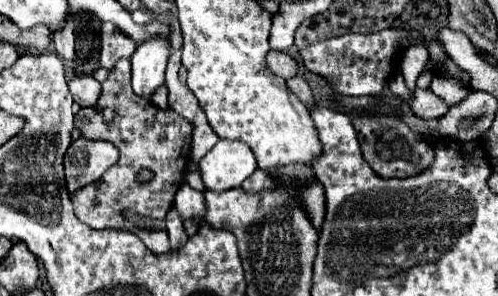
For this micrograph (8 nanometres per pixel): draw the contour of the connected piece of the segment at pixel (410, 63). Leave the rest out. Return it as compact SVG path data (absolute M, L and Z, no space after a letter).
M417 45L417 47L409 47L403 51L401 59L399 59L399 67L403 71L405 77L405 85L409 91L415 91L415 81L419 77L419 73L425 69L425 61L429 59L427 47L425 45Z

